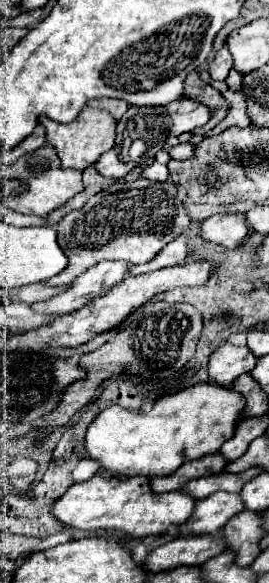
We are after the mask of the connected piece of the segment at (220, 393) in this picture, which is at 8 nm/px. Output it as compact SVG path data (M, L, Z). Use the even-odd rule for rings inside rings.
M215 383L193 385L161 397L149 413L133 413L119 405L111 405L89 425L85 435L85 453L99 463L99 471L107 471L115 477L143 475L153 479L169 475L179 469L185 459L199 459L209 453L217 453L235 433L239 409L243 409L239 393Z

